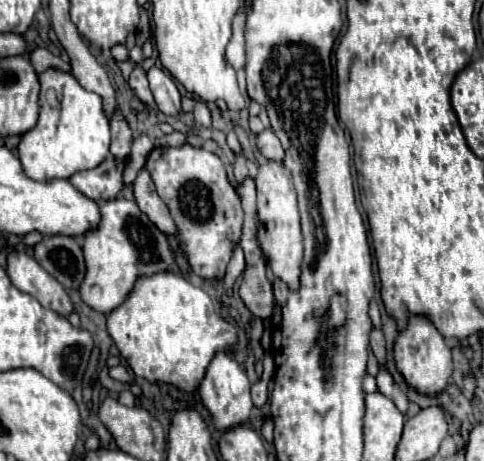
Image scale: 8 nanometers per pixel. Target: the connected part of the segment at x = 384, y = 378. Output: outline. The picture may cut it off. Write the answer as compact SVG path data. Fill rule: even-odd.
M380 368L378 376L376 376L376 382L378 382L378 390L380 390L386 398L390 398L390 400L394 402L394 406L396 406L402 414L406 414L406 412L408 412L408 398L406 398L406 394L396 386L396 382L392 380L392 376L390 376L384 368Z

